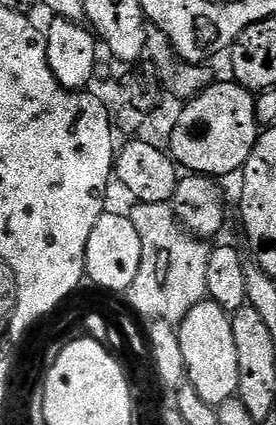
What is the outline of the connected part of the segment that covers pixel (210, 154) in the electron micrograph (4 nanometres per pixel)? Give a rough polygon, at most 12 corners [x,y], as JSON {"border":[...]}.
{"border":[[235,80],[184,103],[167,145],[218,180],[259,137],[256,97]]}

